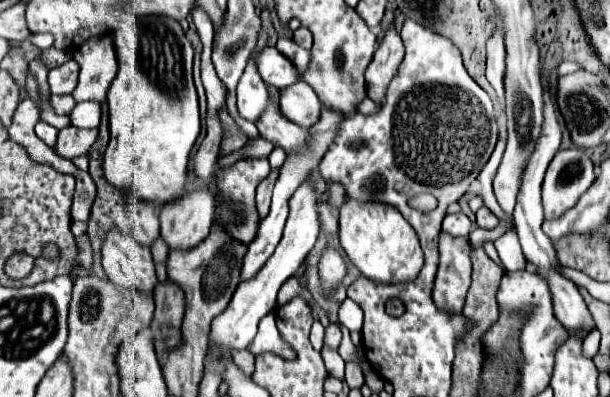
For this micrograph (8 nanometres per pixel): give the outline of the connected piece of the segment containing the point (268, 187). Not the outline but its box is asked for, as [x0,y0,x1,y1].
[256,169,280,217]

